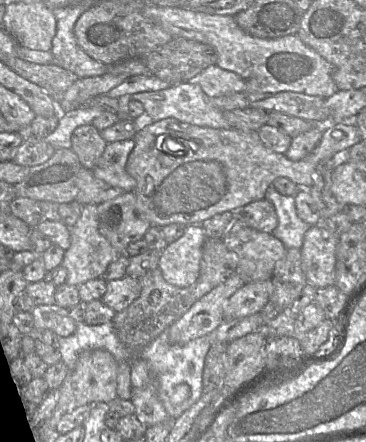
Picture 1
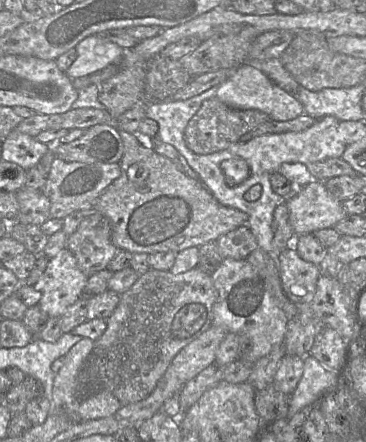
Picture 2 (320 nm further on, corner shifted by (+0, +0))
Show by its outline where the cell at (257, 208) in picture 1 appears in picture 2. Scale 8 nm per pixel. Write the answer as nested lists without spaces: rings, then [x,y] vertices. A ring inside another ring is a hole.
[[[247,224],[222,235],[216,242],[223,259],[246,259],[251,252],[258,248],[257,239]]]

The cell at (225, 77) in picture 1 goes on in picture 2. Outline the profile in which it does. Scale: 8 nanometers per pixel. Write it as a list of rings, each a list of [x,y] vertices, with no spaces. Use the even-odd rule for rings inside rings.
[[[243,63],[232,70],[229,78],[217,86],[216,97],[224,104],[236,109],[256,109],[274,121],[292,120],[304,113],[300,101],[276,84],[250,63]]]

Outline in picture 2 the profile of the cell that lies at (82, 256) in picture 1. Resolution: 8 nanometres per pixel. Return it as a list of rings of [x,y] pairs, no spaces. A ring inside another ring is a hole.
[[[65,247],[49,259],[45,272],[34,285],[42,295],[38,305],[49,317],[61,317],[70,305],[83,296],[88,278],[79,268],[73,253]]]

